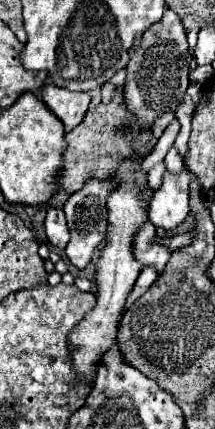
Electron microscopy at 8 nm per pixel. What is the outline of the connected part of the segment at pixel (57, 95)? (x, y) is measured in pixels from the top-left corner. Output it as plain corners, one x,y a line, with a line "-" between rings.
48,84
42,88
42,102
56,114
56,118
60,118
64,132
70,132
86,116
90,96
86,92
70,92
66,88

